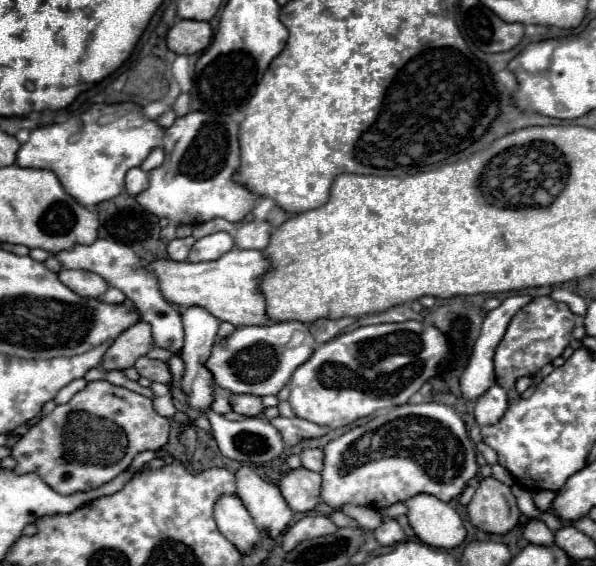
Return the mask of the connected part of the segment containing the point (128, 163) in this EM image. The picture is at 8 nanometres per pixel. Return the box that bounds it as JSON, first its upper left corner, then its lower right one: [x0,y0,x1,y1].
[16,103,158,207]

